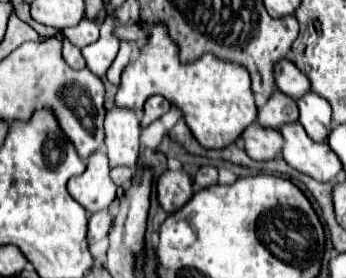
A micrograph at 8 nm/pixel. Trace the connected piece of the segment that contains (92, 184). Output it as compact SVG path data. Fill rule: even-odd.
M95 151L89 161L87 169L79 177L71 177L67 183L69 195L85 207L85 211L97 213L111 205L115 199L115 183L109 177L109 159L105 153Z

